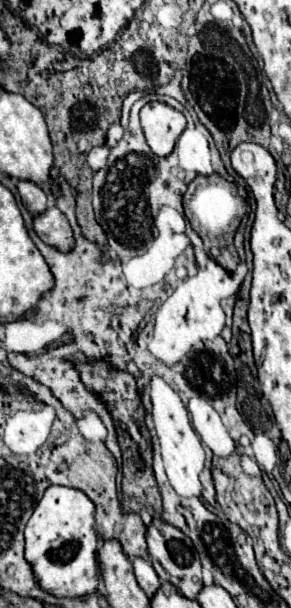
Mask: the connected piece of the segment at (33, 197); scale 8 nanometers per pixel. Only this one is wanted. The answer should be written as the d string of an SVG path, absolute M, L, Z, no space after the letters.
M18 180L16 188L18 188L18 194L20 194L20 198L22 198L22 202L24 202L24 206L28 208L30 214L40 214L40 212L46 210L48 198L40 190L38 184L34 184L30 180Z

